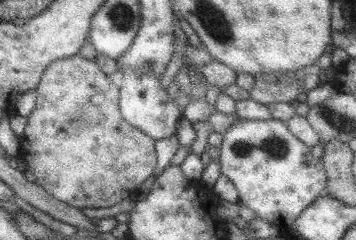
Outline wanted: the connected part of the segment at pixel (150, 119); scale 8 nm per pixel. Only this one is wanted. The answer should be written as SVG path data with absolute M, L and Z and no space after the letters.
M124 68L120 71L123 75L119 87L119 111L123 118L154 140L168 138L175 132L176 123L182 118L182 110L166 95L166 89L159 85L160 76L142 72L139 68Z

